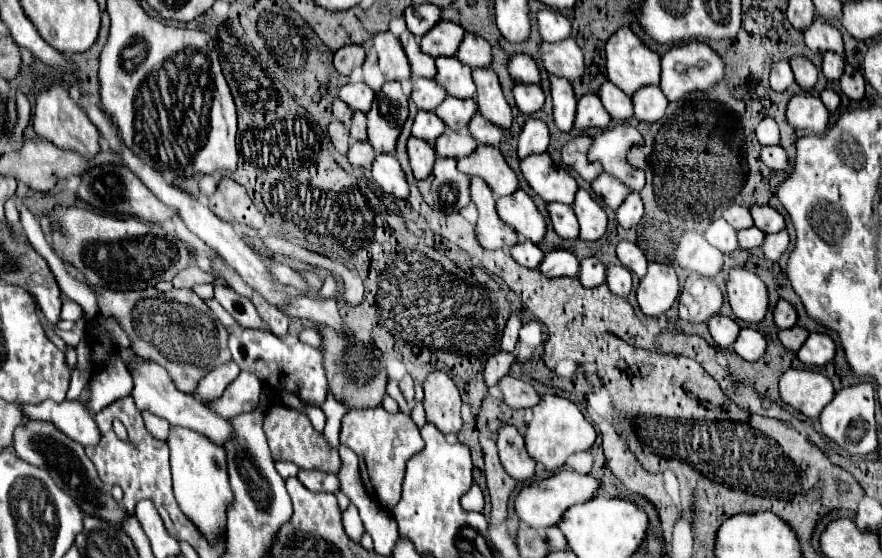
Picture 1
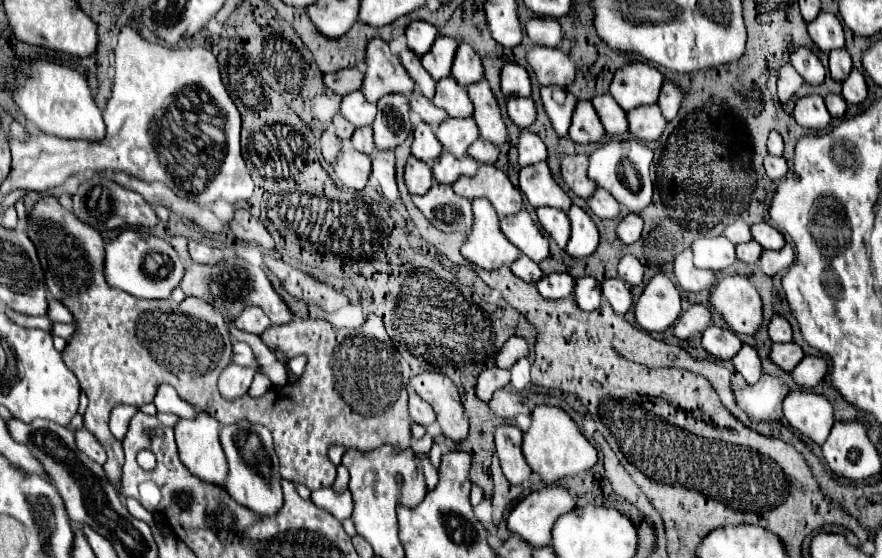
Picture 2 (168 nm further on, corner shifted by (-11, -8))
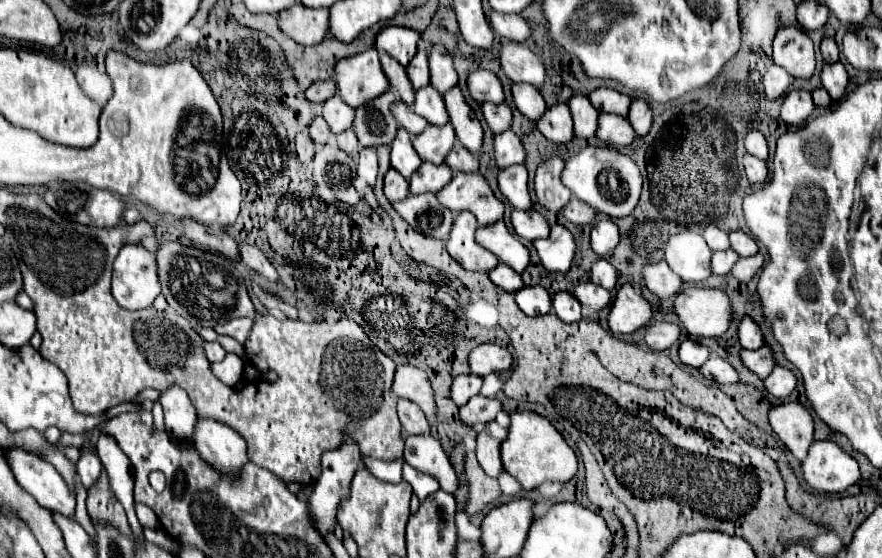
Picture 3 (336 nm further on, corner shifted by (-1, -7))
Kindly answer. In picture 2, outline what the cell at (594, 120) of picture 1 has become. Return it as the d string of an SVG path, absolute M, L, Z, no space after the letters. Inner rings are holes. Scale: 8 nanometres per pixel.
M578 102L572 126L570 126L570 138L578 144L590 144L600 142L606 136L606 130L602 126L602 120L598 112L592 108L592 102Z

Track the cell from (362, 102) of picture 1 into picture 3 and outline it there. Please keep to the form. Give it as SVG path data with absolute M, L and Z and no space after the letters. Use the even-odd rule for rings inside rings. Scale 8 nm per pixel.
M334 95L332 99L328 99L322 105L322 117L326 119L330 131L334 135L350 129L350 119L354 119L354 109L346 107L346 103L342 103L342 99L338 99L338 95Z

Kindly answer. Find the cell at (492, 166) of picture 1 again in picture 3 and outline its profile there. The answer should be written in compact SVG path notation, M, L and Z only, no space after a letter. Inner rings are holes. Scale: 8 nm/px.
M456 173L452 181L436 193L442 207L450 211L470 211L478 225L490 225L502 219L504 203L498 201L480 173Z

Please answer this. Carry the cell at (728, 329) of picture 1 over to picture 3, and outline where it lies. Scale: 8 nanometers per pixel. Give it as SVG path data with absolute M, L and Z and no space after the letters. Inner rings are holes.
M682 341L680 343L680 349L678 349L678 357L684 365L692 367L692 369L698 369L706 359L708 359L710 351L706 347L702 347L700 343L696 341Z

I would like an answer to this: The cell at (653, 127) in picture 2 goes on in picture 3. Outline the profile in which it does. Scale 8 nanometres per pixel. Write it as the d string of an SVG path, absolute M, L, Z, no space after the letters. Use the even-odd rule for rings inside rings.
M602 113L598 117L598 129L596 137L604 141L610 147L626 147L634 141L634 131L630 131L630 123L626 123L626 117L620 115L606 115Z

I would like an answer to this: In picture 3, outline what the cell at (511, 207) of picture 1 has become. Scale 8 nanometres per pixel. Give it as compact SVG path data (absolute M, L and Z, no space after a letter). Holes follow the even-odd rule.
M502 219L498 223L478 227L476 243L486 251L494 253L498 261L506 263L516 273L522 273L530 261L530 251L520 243L520 239L514 233L506 229Z

